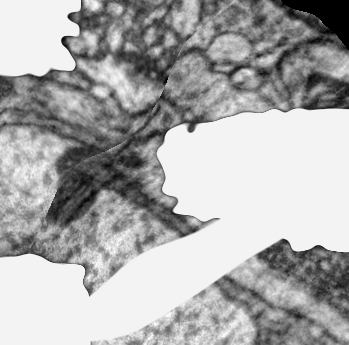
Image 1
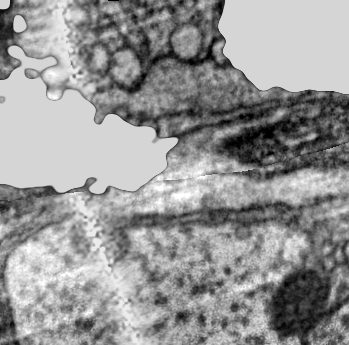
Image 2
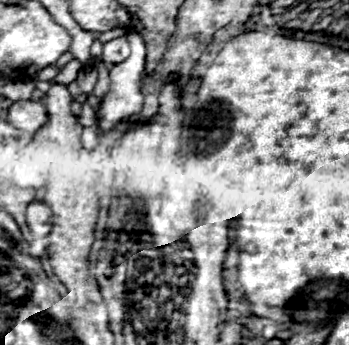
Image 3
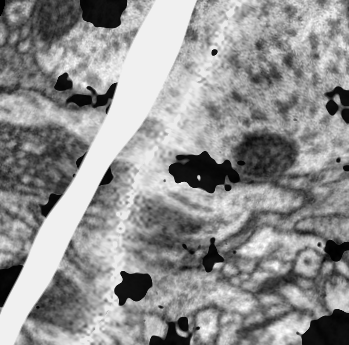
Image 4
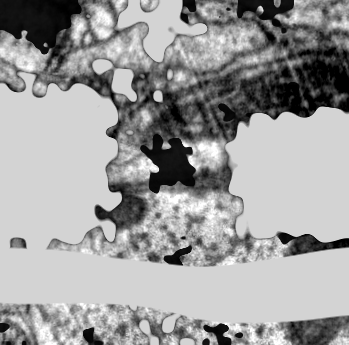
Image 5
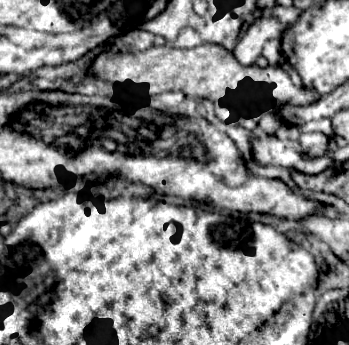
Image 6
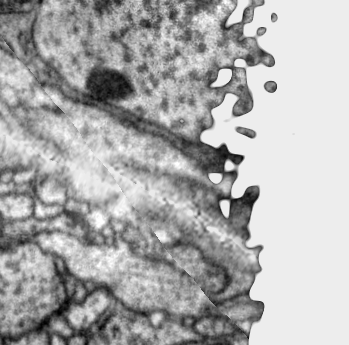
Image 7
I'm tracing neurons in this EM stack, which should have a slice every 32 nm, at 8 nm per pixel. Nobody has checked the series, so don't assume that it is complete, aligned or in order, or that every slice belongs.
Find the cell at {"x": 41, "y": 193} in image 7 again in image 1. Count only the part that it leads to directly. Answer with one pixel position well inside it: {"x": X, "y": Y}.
{"x": 86, "y": 42}

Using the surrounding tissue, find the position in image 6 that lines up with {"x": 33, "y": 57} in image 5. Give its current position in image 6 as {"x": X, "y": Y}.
{"x": 316, "y": 75}

